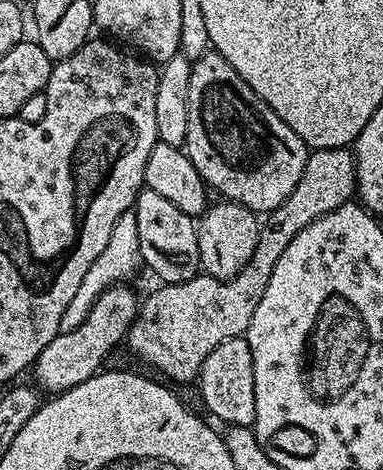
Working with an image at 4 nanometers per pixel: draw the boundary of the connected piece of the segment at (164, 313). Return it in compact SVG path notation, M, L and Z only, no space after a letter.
M348 147L312 149L299 182L295 182L295 190L287 194L287 202L264 217L255 254L251 254L247 266L243 266L243 270L230 280L198 274L182 284L157 286L146 300L144 297L140 301L137 316L129 327L127 345L130 350L143 363L158 368L166 376L166 381L178 380L181 384L188 380L196 381L203 362L207 362L207 354L211 354L219 342L245 335L251 314L255 314L267 290L267 282L271 282L275 262L279 262L291 238L295 238L295 234L315 218L331 214L331 210L350 203L356 190L357 167Z

